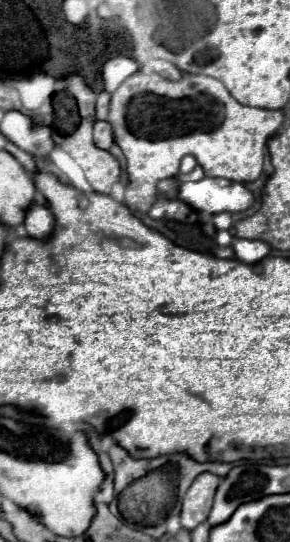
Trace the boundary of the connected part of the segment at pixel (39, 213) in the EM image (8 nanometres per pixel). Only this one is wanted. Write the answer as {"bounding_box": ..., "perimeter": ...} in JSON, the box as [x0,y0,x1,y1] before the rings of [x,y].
{"bounding_box":[24,201,54,237],"perimeter":[[[34,201],[26,211],[24,227],[30,237],[48,237],[54,229],[54,215],[46,205]]]}

